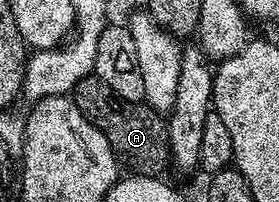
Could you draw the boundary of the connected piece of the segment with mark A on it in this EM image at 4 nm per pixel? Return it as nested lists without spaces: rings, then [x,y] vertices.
[[[93,74],[77,83],[72,98],[82,116],[88,118],[108,138],[119,163],[127,171],[140,176],[159,177],[164,174],[162,172],[170,164],[170,144],[168,126],[161,113],[142,102],[128,103],[126,99],[116,95],[106,82]]]

